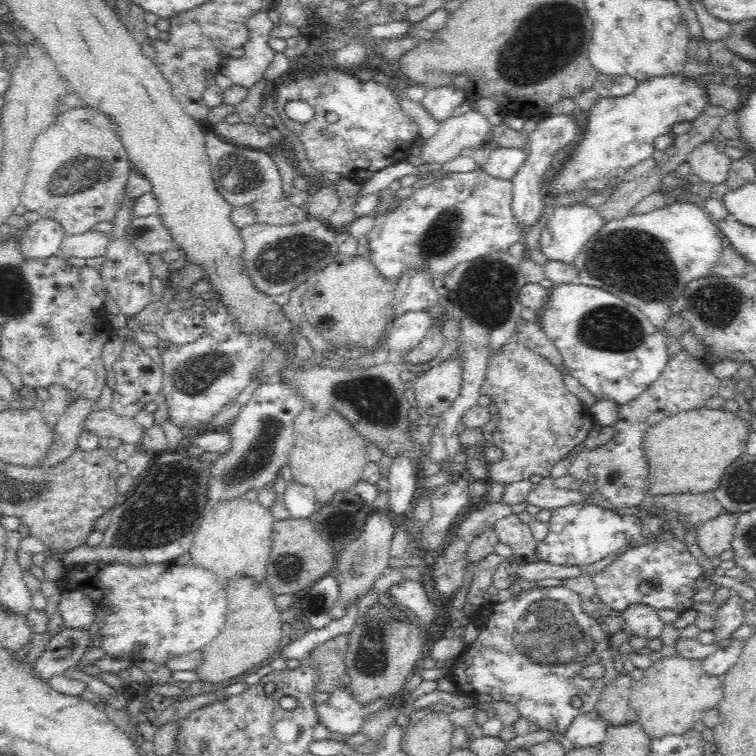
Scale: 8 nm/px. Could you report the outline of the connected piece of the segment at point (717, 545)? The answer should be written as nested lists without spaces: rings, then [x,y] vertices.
[[[726,512],[717,518],[708,520],[697,529],[695,544],[702,549],[702,553],[709,559],[719,557],[722,552],[731,548],[736,522],[738,522],[736,515]]]

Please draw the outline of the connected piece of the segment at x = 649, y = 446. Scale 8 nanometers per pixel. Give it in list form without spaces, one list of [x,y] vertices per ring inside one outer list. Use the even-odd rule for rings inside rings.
[[[700,407],[675,415],[667,416],[660,422],[652,425],[642,439],[643,455],[647,462],[649,472],[647,482],[649,496],[655,495],[680,495],[702,492],[713,492],[718,488],[720,479],[727,466],[745,453],[746,438],[752,432],[749,426],[750,417],[736,417],[733,412],[724,409],[711,409]]]

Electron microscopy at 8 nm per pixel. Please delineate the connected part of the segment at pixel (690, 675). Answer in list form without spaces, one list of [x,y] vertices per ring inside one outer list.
[[[680,654],[664,656],[644,670],[642,679],[635,681],[629,696],[629,705],[637,714],[637,723],[648,738],[660,738],[668,734],[684,734],[702,720],[702,714],[717,706],[723,697],[720,678],[704,672],[701,660],[686,658]]]

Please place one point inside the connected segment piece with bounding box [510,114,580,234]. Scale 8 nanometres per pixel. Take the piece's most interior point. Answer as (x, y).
(554, 132)

